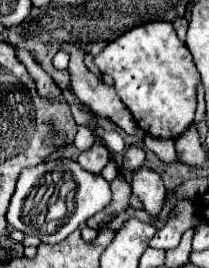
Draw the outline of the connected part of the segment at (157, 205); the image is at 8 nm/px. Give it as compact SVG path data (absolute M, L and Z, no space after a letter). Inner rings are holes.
M138 169L134 171L132 177L132 193L142 201L144 211L152 217L156 217L162 211L164 197L166 197L166 187L160 181L160 177L152 169Z

